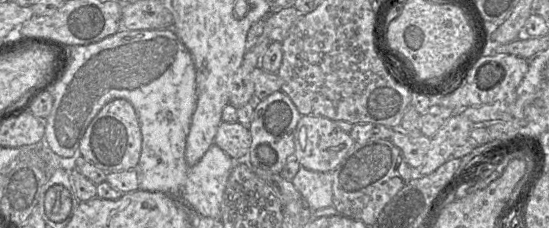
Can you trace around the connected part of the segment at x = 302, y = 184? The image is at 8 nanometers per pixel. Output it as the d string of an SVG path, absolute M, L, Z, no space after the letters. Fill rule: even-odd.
M300 166L291 181L311 210L333 206L332 172L312 171Z

